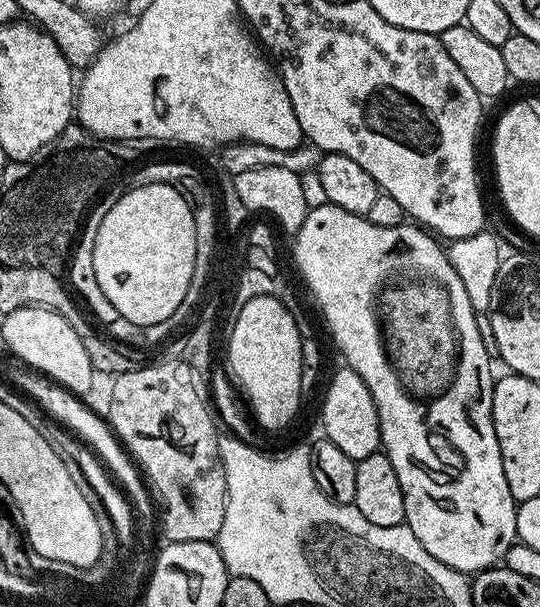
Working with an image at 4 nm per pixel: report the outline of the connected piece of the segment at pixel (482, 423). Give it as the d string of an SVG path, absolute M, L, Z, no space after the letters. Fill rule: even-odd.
M323 201L320 207L312 206L307 212L305 221L301 225L301 229L294 232L295 239L295 263L299 266L299 271L303 274L303 279L307 282L307 287L311 290L311 295L315 298L315 303L319 306L319 311L323 314L323 319L327 322L327 327L331 330L331 335L335 338L335 343L339 346L339 351L344 355L346 366L351 367L365 381L365 385L369 389L369 393L373 397L377 405L379 413L379 428L381 429L383 442L382 450L389 457L389 461L393 461L393 469L397 469L397 479L401 481L401 493L405 497L405 525L409 529L413 529L413 537L417 537L417 541L421 541L421 545L425 545L425 549L429 549L429 553L433 553L433 557L437 557L437 561L441 561L445 565L449 565L453 569L464 573L474 573L476 571L484 571L490 567L502 564L507 557L507 551L517 542L515 530L517 529L517 513L516 501L513 493L509 493L509 481L505 481L505 469L501 465L501 449L497 445L497 433L493 429L493 389L495 388L496 376L491 375L491 363L493 357L486 351L485 341L482 339L483 327L479 323L480 316L473 309L473 305L469 301L469 293L465 291L465 284L461 281L461 277L457 275L457 269L453 269L451 259L447 256L444 244L432 232L424 229L419 225L402 225L400 227L382 228L381 225L374 224L373 221L367 219L366 215L354 215L349 213L349 209L341 209L337 205Z

